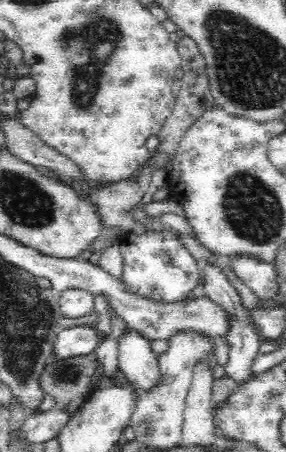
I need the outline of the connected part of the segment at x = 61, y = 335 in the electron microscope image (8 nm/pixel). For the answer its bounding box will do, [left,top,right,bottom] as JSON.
[51,326,97,361]

